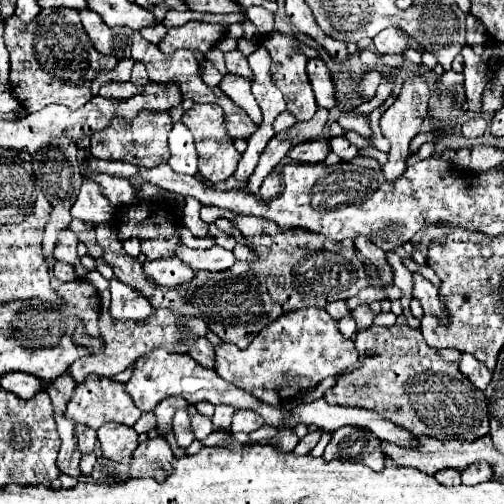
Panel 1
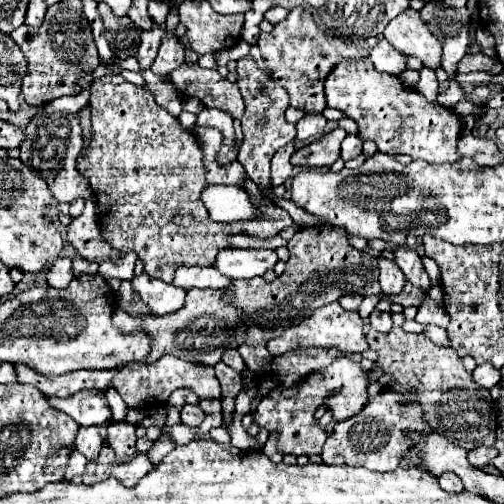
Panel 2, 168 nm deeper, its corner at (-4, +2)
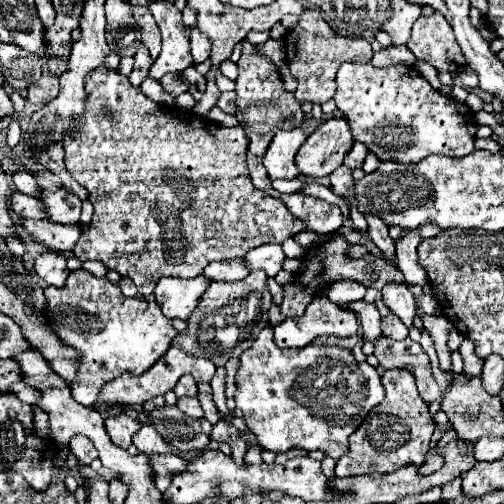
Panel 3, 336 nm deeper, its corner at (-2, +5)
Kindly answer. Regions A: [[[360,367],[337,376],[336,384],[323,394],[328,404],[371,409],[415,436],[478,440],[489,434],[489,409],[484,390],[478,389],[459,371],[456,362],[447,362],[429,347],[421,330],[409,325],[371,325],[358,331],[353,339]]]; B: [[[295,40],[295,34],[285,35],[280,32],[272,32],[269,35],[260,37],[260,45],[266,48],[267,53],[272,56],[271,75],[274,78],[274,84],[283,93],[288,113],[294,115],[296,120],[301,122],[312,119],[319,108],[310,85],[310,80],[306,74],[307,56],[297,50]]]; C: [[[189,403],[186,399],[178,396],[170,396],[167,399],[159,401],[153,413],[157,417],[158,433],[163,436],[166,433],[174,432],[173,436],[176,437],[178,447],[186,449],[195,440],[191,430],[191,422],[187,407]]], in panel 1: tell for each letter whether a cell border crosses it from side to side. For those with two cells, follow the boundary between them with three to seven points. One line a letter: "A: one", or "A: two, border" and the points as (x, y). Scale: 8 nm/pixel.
A: one
B: one
C: two, border (186, 408), (180, 408), (172, 416), (171, 429)

